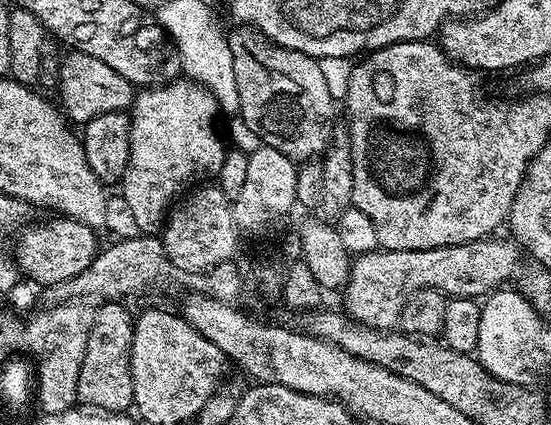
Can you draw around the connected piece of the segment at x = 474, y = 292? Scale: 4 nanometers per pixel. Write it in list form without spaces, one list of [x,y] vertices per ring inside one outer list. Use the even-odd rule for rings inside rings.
[[[513,238],[497,239],[472,240],[469,244],[439,246],[431,250],[364,252],[352,261],[349,280],[343,289],[343,312],[365,328],[388,332],[400,325],[403,306],[424,288],[444,292],[449,298],[485,298],[508,285],[508,280],[522,271],[521,244]]]

